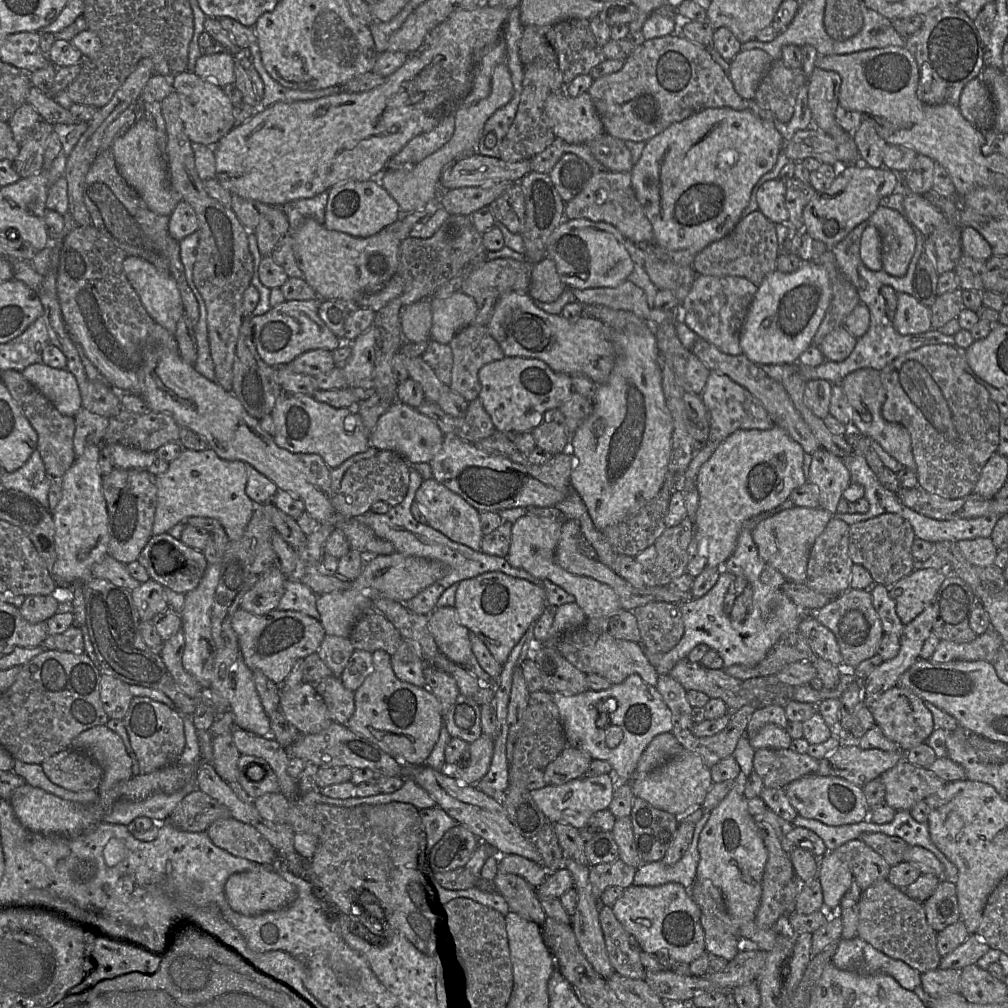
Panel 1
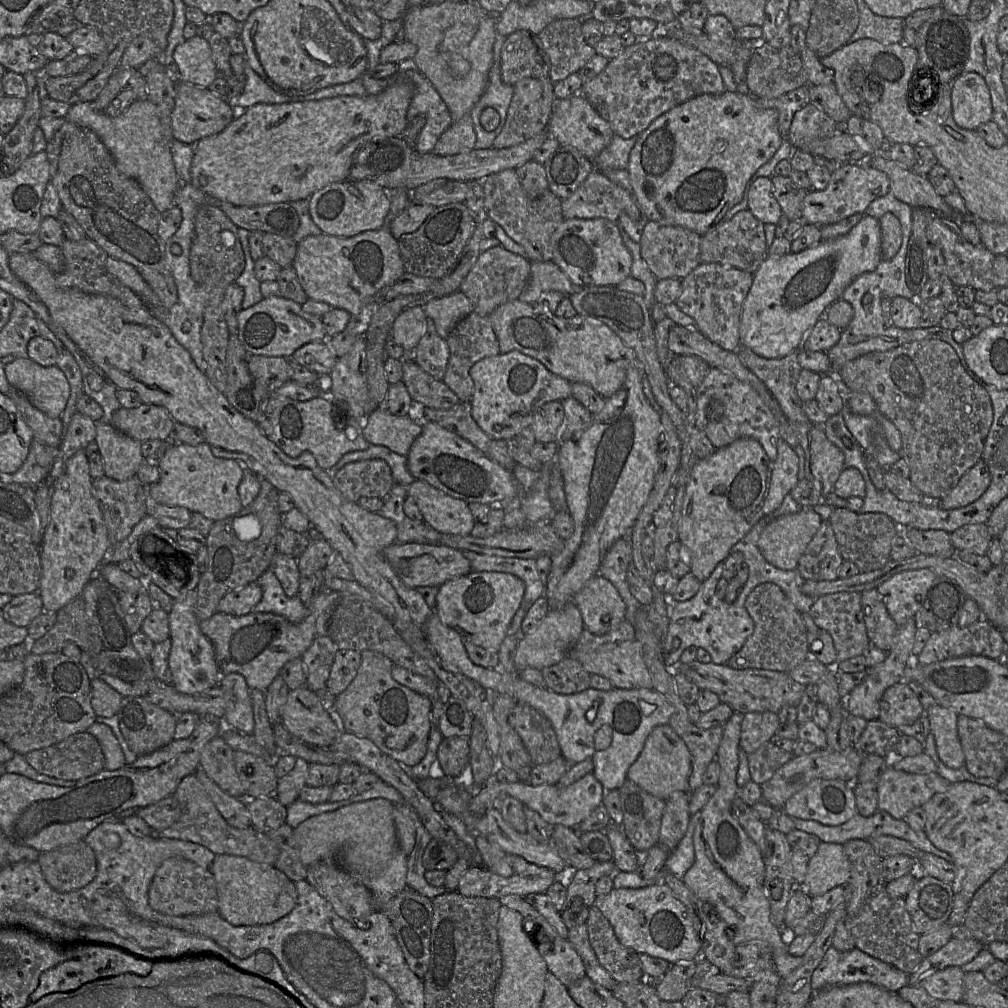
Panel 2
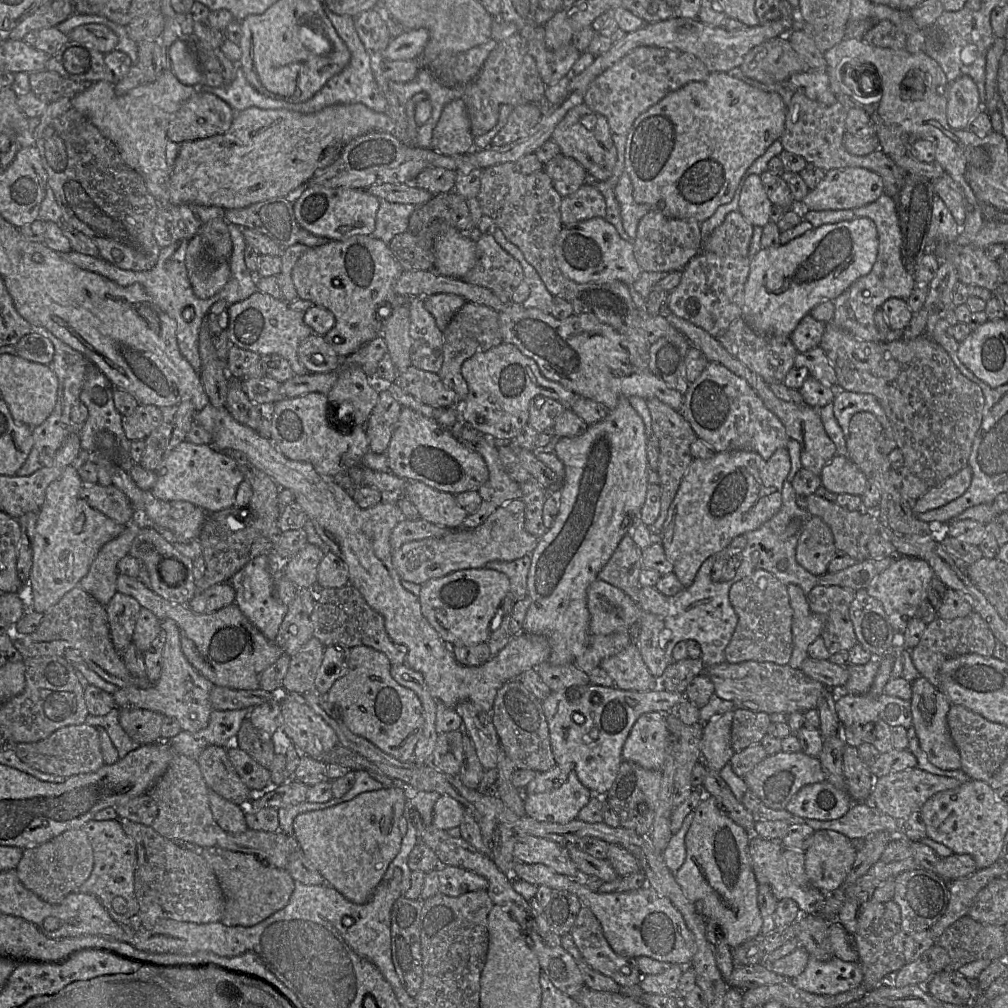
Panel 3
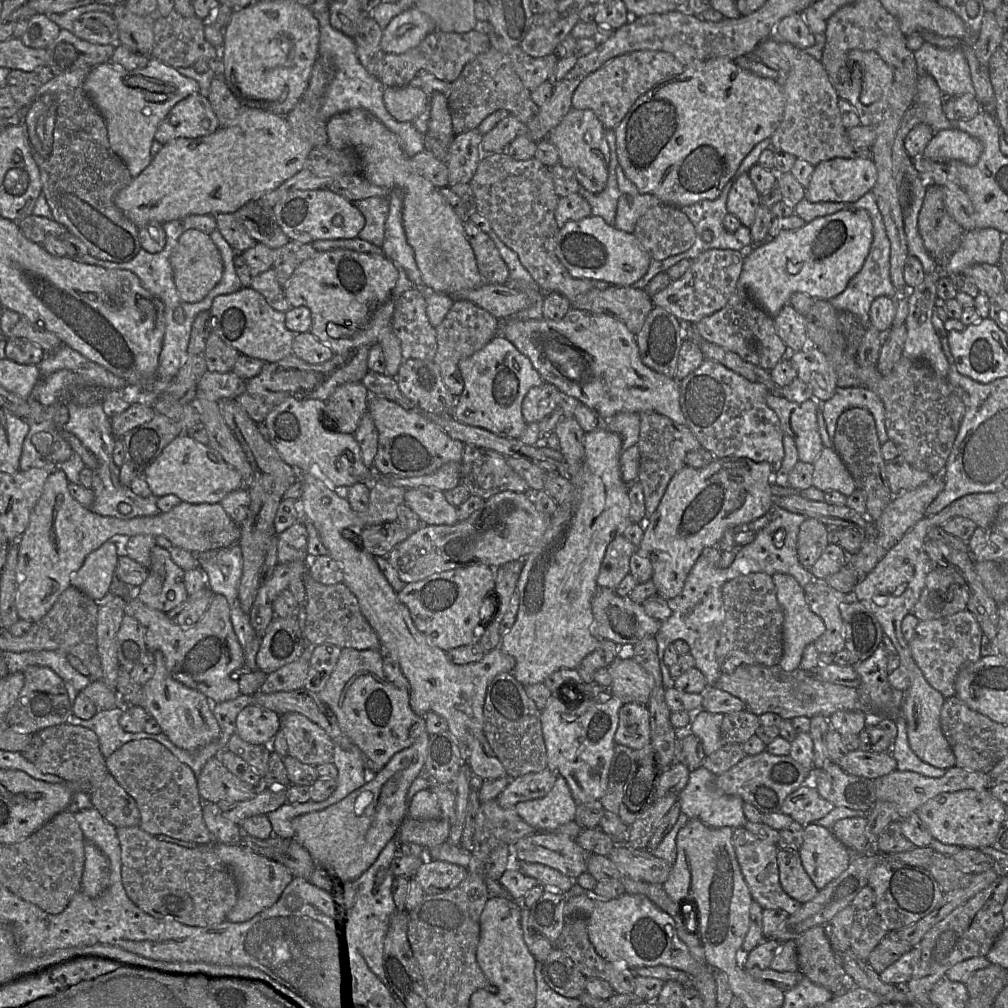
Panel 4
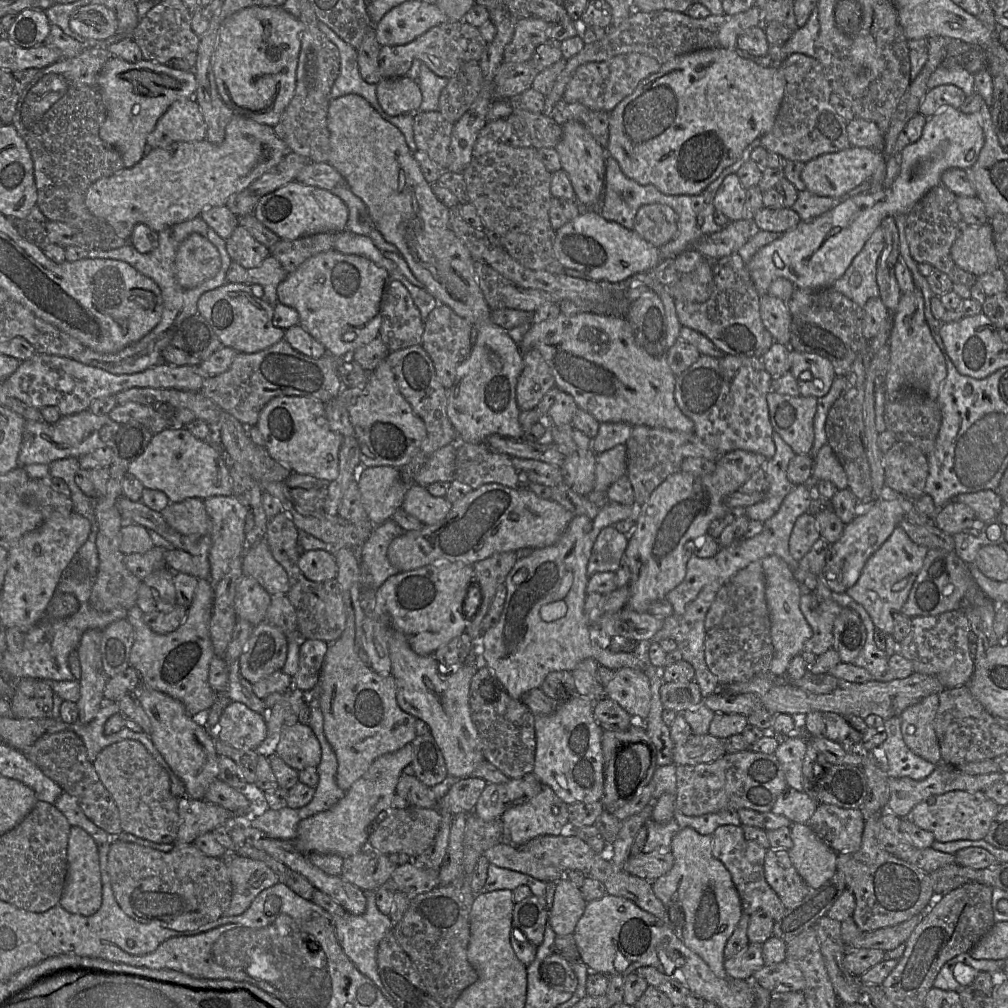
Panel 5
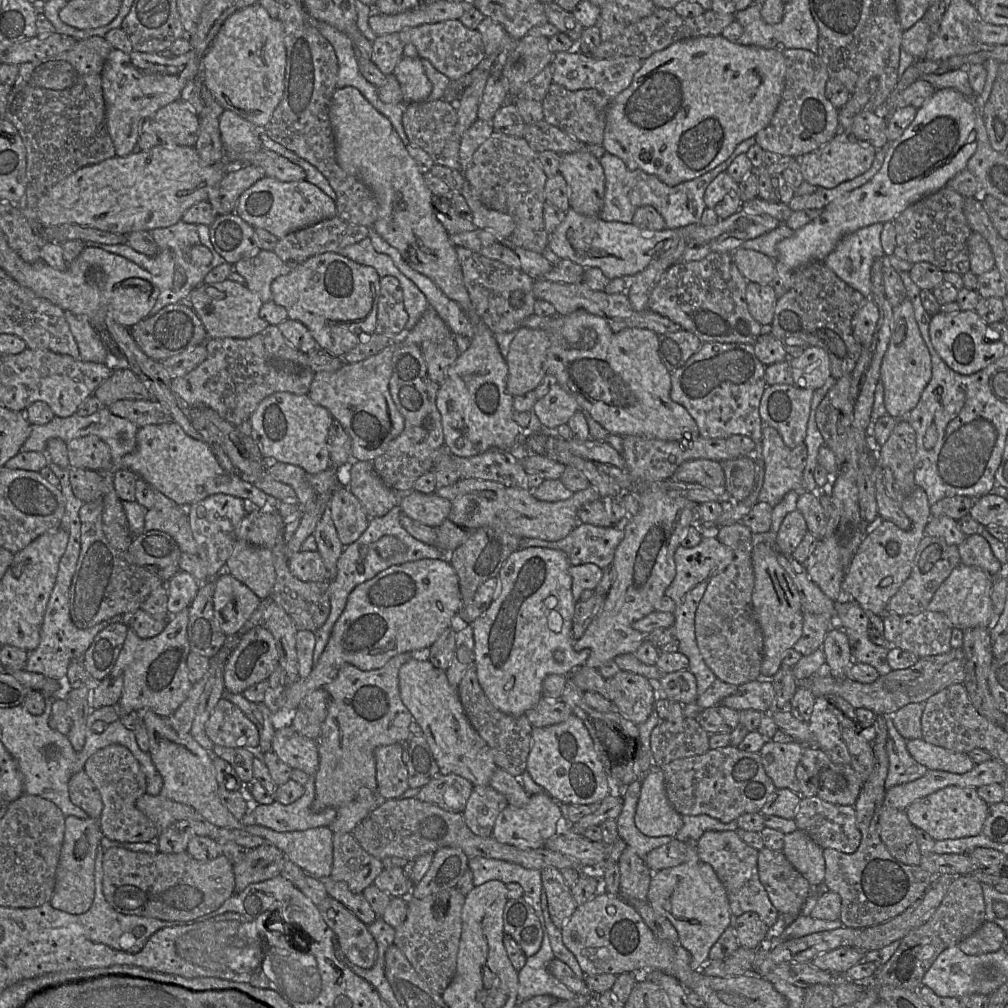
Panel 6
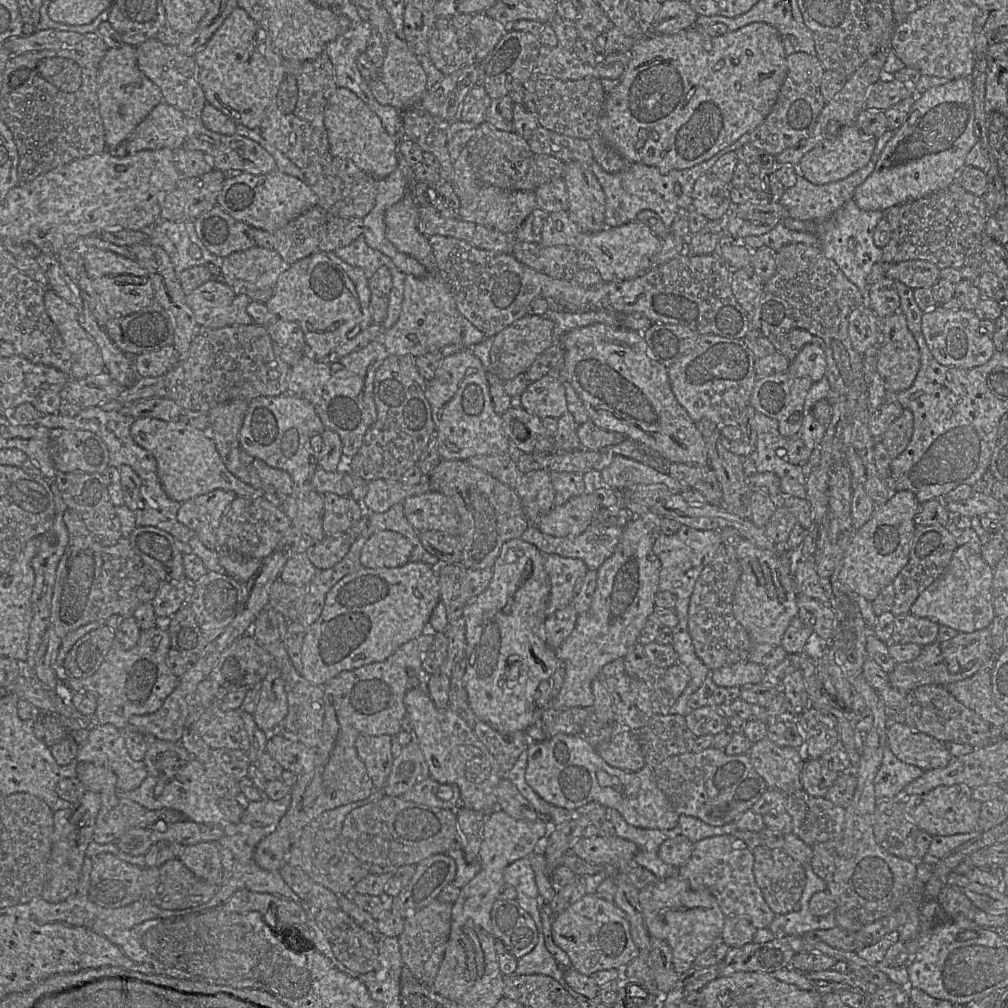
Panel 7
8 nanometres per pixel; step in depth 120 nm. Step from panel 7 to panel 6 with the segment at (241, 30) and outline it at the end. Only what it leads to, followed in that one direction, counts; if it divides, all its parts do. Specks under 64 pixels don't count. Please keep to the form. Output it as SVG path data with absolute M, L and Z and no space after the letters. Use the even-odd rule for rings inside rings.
M259 5L245 7L223 24L202 57L202 82L223 106L258 129L270 121L284 93L286 70L285 27Z

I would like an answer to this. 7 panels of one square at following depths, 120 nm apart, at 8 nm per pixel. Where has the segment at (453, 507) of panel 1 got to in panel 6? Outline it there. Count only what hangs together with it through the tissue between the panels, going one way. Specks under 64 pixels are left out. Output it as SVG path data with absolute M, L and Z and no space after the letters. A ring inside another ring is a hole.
M411 491L400 500L400 507L409 518L437 528L450 514L452 505L448 499L435 493Z

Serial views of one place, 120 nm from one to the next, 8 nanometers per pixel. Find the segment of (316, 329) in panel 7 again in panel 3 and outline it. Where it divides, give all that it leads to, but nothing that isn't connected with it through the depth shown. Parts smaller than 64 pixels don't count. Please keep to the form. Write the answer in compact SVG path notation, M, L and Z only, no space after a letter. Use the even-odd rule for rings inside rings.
M357 235L357 236L353 236L350 237L347 240L344 241L335 241L335 240L329 240L326 244L321 245L321 246L317 246L317 247L309 247L308 250L299 258L299 260L296 262L293 271L292 271L292 280L293 280L293 284L297 290L298 293L298 297L301 299L305 299L305 300L309 300L311 301L314 305L319 306L319 307L323 307L327 310L329 310L330 312L333 313L333 315L335 316L335 325L333 326L333 328L324 335L324 339L325 341L333 348L333 350L342 358L342 357L347 357L350 354L352 354L354 351L356 351L358 348L360 348L361 346L363 346L364 344L368 343L369 341L371 341L372 339L376 338L377 336L381 336L382 334L382 330L383 327L385 326L387 320L389 319L389 317L392 315L394 309L400 305L400 304L406 304L402 302L402 299L409 299L412 297L400 297L398 296L395 292L394 292L394 284L395 282L398 280L398 278L403 274L404 269L402 268L402 266L400 265L400 263L396 260L394 254L392 253L392 251L390 250L389 246L387 244L385 244L383 241L376 239L374 237L372 237L371 235Z

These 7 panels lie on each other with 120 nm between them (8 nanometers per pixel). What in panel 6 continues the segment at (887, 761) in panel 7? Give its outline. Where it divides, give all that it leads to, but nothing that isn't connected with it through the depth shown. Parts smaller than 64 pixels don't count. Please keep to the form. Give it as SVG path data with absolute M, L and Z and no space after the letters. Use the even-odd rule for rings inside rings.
M883 715L888 729L886 750L888 754L888 773L886 790L893 786L915 781L925 775L928 769L918 763L906 748L907 740L901 736L894 725L893 715Z

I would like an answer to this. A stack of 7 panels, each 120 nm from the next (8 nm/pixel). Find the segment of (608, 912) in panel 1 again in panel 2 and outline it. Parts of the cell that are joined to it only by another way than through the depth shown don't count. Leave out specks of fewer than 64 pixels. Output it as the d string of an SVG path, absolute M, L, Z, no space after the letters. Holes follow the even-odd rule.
M597 907L590 908L585 924L598 962L617 983L643 980L639 955L618 941L608 919Z

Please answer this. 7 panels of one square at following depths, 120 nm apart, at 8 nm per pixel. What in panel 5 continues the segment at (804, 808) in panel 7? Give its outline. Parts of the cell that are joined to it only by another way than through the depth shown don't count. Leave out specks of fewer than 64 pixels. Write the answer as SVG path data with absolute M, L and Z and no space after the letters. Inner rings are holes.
M819 803L808 821L814 833L837 853L852 853L860 849L865 827L861 809L846 809Z

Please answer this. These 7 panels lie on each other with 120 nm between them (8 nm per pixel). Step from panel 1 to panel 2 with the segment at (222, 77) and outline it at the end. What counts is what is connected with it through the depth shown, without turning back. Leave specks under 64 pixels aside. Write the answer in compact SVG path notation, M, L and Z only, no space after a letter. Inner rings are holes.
M198 34L179 44L173 52L173 59L178 68L177 80L197 87L208 88L220 75L208 41Z

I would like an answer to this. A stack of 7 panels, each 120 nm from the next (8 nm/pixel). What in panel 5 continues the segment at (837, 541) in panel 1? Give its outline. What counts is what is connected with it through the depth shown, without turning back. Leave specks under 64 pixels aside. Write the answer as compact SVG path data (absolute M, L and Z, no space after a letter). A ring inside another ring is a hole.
M806 512L800 515L793 526L789 538L789 552L800 561L821 537L814 513Z

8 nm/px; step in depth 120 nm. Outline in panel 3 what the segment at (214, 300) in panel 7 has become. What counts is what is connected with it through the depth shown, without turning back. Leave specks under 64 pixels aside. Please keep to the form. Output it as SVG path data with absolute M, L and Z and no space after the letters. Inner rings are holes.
M257 291L247 299L229 305L228 336L233 345L259 355L279 355L286 359L296 375L309 371L298 358L298 346L314 332L304 322L304 313L292 310L285 300Z

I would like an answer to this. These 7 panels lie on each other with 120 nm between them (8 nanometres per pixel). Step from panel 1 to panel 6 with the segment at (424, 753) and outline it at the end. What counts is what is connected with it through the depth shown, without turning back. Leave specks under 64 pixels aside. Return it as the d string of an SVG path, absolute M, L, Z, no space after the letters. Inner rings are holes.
M328 506L325 508L312 535L316 539L317 551L325 563L329 573L329 581L331 581L337 574L337 561L342 554L344 545L339 540ZM406 652L402 654L398 654L395 657L391 658L383 667L371 670L371 671L363 671L359 668L355 667L352 664L346 663L344 664L338 671L337 677L329 684L324 686L323 688L327 692L327 715L324 722L321 725L320 736L317 739L317 748L318 748L318 756L319 763L317 771L314 775L315 781L315 798L311 804L311 810L313 812L320 812L328 807L340 808L352 801L354 801L358 797L359 790L361 788L368 788L371 791L377 792L377 781L376 781L376 762L374 757L374 750L379 746L386 746L390 744L400 744L406 739L411 741L414 735L409 731L409 725L412 721L414 721L412 714L405 707L399 692L399 670L400 667L409 661L412 658L421 658L423 652Z

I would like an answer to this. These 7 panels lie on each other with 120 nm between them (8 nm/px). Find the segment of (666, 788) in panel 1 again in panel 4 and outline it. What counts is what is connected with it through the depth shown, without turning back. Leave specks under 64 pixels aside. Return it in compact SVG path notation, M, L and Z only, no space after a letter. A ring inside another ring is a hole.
M625 703L621 707L614 741L634 750L650 744L649 712L645 705Z

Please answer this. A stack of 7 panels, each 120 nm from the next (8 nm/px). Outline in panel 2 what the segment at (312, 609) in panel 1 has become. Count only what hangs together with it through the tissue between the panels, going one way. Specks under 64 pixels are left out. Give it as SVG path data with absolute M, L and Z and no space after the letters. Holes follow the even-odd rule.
M266 570L255 582L262 589L262 598L253 613L272 613L284 617L293 624L301 622L309 609L297 596L288 597L275 574Z

